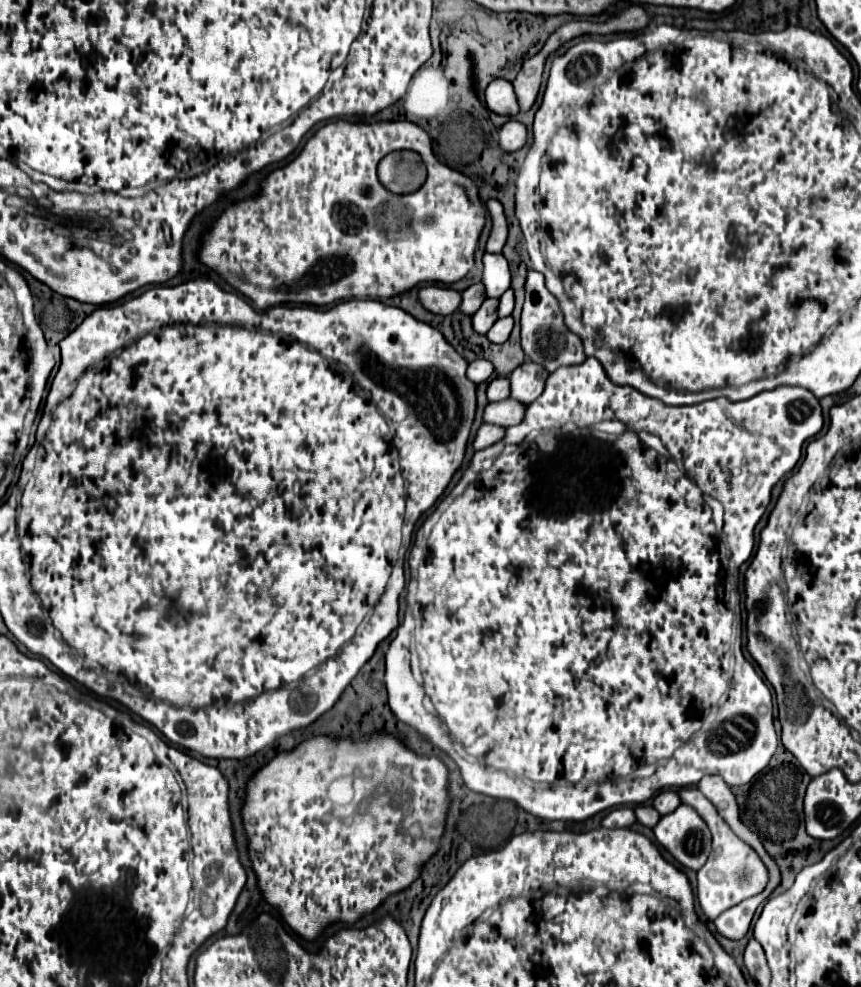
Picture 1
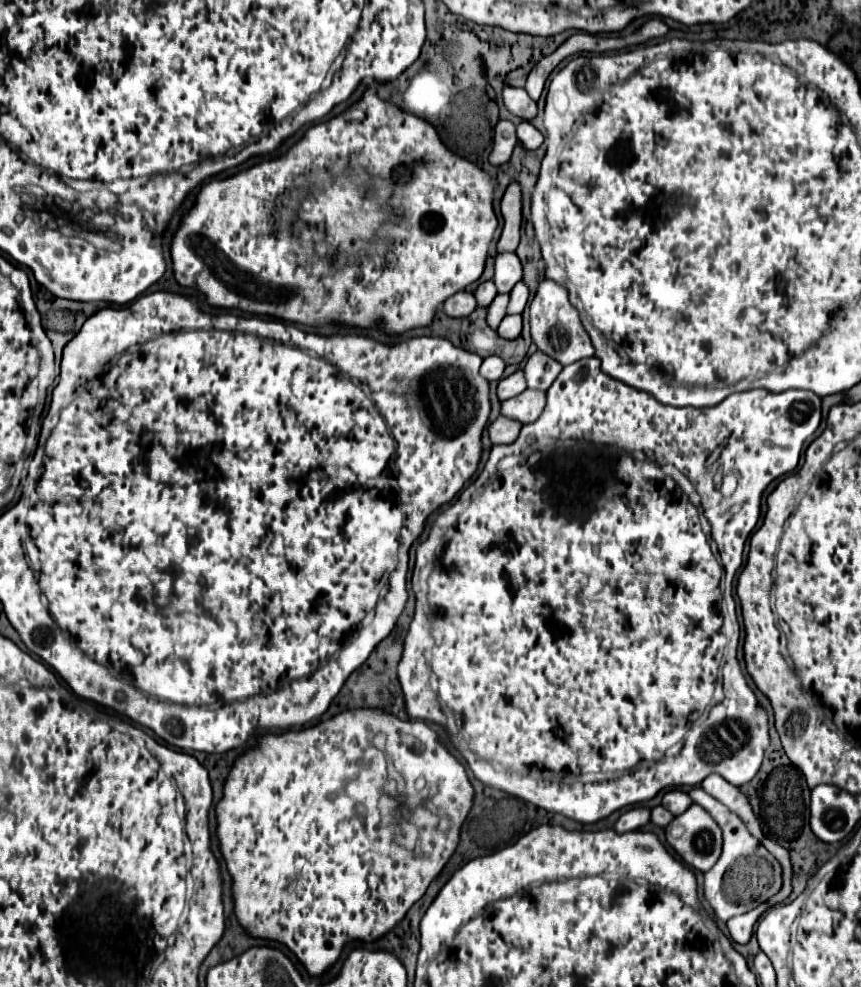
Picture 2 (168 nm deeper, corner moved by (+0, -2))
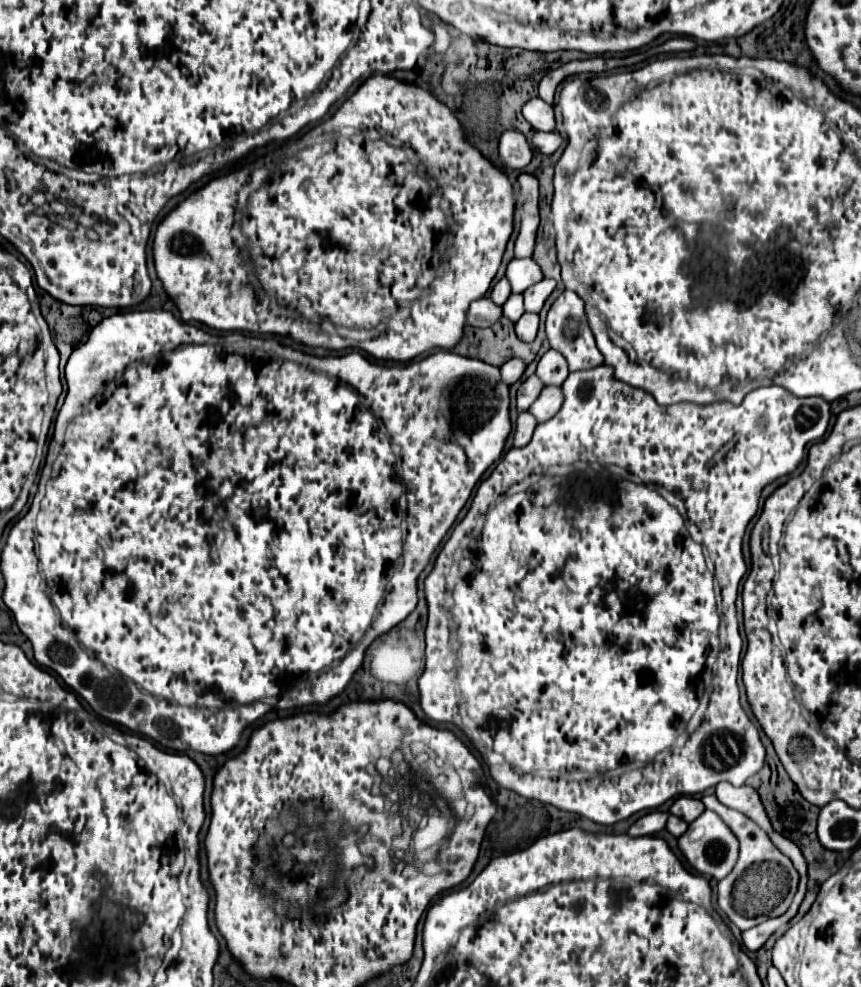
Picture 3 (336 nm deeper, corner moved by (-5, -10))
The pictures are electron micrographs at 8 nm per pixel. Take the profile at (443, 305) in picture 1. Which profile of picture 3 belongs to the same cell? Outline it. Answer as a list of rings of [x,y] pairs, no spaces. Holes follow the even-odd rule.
[[[488,297],[474,301],[468,309],[468,323],[474,327],[492,327],[500,317],[502,317],[502,307]]]

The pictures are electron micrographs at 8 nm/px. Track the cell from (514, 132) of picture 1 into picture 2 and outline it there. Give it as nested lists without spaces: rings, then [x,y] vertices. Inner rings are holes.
[[[521,121],[517,125],[517,143],[525,149],[537,149],[543,143],[543,135],[529,121]]]

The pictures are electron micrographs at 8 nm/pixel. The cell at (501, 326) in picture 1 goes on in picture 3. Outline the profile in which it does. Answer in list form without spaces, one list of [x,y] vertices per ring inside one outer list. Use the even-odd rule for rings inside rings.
[[[524,313],[518,323],[516,323],[516,335],[522,341],[534,341],[536,333],[538,333],[538,325],[540,325],[540,317],[538,313]]]

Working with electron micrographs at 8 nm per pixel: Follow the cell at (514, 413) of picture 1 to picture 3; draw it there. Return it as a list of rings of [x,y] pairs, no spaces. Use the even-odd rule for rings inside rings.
[[[546,387],[542,391],[542,395],[530,407],[530,413],[538,419],[538,423],[542,423],[542,421],[548,421],[550,417],[554,417],[560,411],[562,403],[564,403],[562,389],[560,387]]]

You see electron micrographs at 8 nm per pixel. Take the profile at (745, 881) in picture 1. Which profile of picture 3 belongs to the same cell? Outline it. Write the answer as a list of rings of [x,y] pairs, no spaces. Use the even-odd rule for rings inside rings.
[[[704,795],[702,803],[706,805],[706,809],[718,813],[740,841],[740,857],[738,857],[734,871],[718,883],[720,909],[742,931],[756,927],[756,925],[764,923],[766,919],[784,915],[796,895],[798,879],[800,879],[798,871],[794,869],[790,859],[786,855],[782,855],[774,847],[774,843],[770,843],[770,837],[766,835],[766,831],[762,831],[756,823],[752,823],[750,817],[742,815],[740,811],[724,807],[714,795]]]

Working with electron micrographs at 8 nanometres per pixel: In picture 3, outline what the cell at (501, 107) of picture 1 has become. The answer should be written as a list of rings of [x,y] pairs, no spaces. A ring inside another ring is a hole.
[[[540,97],[530,99],[524,109],[524,119],[536,129],[536,131],[554,131],[556,129],[556,119],[554,119],[554,109],[552,105],[544,103]]]

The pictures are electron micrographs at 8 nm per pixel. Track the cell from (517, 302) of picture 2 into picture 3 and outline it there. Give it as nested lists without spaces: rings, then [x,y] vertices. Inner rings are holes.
[[[542,279],[538,283],[534,283],[528,291],[524,291],[524,307],[530,313],[540,313],[540,309],[544,307],[544,301],[550,297],[550,293],[556,289],[556,281],[554,279]]]

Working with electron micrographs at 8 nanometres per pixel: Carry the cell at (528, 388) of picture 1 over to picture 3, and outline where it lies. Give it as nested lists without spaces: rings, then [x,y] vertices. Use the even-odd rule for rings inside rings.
[[[550,349],[542,355],[538,361],[536,375],[546,383],[546,385],[562,385],[564,379],[568,377],[568,363],[562,353]]]

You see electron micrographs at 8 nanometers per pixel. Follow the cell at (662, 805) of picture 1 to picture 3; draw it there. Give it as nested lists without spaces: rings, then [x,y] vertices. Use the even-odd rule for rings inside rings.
[[[678,797],[672,807],[670,807],[670,813],[674,813],[676,817],[682,817],[686,819],[688,823],[692,823],[694,819],[698,819],[698,815],[702,815],[704,811],[704,803],[696,797]]]

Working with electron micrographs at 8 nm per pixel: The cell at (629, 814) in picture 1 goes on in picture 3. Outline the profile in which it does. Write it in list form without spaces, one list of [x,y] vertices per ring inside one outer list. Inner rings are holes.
[[[652,811],[646,813],[644,817],[640,817],[628,831],[628,835],[632,837],[642,837],[642,835],[654,835],[658,831],[662,831],[666,827],[666,819],[670,817],[670,813],[662,813],[662,811]]]

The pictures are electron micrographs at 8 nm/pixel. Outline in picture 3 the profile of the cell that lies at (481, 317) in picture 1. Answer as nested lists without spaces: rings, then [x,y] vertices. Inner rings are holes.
[[[518,293],[518,295],[510,295],[508,297],[508,301],[502,305],[502,309],[504,309],[504,317],[508,317],[510,321],[518,321],[522,315],[524,315],[524,299],[522,299],[522,293]]]

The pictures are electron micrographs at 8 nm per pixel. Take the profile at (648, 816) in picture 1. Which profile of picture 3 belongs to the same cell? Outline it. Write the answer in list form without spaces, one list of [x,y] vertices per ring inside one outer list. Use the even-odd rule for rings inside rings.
[[[670,815],[666,829],[668,829],[668,831],[674,835],[674,837],[680,837],[680,835],[684,835],[684,833],[686,833],[686,829],[688,829],[688,823],[686,823],[684,819],[678,819],[676,815]]]

